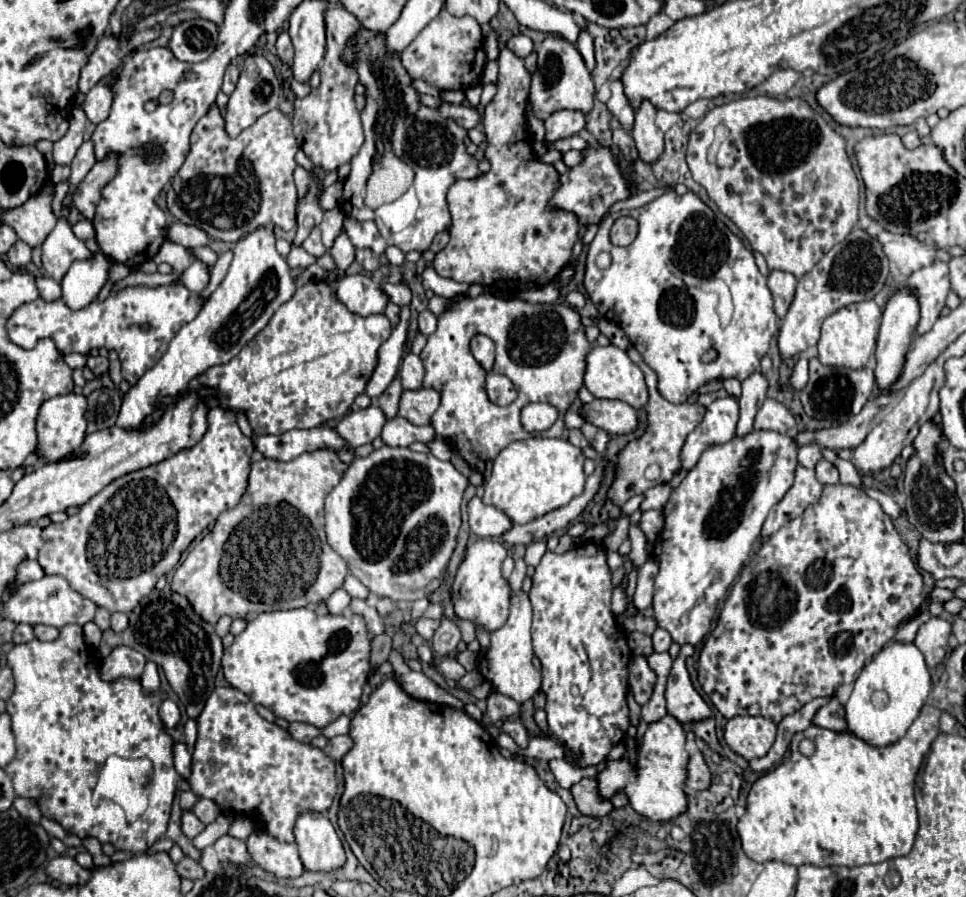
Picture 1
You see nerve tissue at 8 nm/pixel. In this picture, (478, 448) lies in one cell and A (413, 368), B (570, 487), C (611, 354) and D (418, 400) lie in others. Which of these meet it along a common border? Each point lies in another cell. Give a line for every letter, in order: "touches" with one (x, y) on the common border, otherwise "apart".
A: touches (423, 369)
B: touches (503, 449)
C: touches (585, 365)
D: touches (440, 400)

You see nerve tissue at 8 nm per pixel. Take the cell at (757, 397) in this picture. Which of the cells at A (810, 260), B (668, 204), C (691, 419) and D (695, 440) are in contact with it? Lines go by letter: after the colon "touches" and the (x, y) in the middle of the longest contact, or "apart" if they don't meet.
A: apart
B: touches (750, 374)
C: apart
D: touches (739, 416)

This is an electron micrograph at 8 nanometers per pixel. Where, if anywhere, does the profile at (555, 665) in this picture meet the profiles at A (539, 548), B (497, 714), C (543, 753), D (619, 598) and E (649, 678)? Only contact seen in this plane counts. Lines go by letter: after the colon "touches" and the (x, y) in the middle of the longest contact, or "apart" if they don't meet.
A: touches (540, 559)
B: apart
C: touches (559, 744)
D: touches (611, 603)
E: touches (627, 670)

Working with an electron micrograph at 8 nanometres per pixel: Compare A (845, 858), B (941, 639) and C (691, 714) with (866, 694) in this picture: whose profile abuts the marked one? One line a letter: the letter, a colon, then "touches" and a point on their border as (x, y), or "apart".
A: touches (889, 743)
B: touches (922, 655)
C: apart

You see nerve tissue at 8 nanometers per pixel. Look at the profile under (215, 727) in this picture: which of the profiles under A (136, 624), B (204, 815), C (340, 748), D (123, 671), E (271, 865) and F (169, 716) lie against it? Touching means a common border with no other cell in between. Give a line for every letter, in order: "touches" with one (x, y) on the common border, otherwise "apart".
A: touches (205, 703)
B: touches (214, 801)
C: touches (328, 756)
D: apart
E: touches (275, 837)
F: apart

